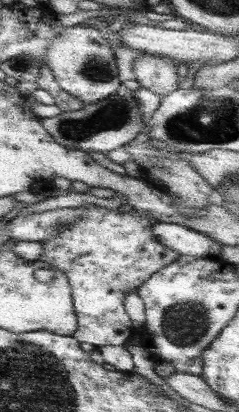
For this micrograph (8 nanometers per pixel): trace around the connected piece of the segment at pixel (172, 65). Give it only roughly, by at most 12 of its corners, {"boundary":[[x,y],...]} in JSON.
{"boundary":[[140,54],[134,74],[164,98],[178,90],[177,63]]}

